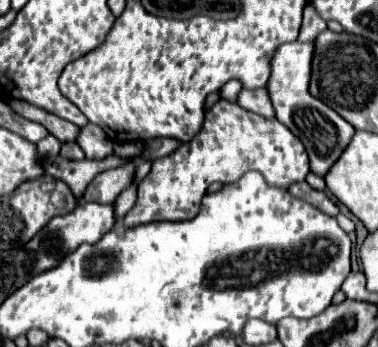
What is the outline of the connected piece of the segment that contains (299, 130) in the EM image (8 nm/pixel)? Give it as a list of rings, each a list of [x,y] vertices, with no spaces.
[[[298,41],[282,45],[274,55],[272,77],[266,87],[270,91],[270,99],[276,109],[276,119],[280,119],[280,123],[284,123],[304,143],[306,153],[310,157],[312,173],[324,177],[330,171],[330,167],[340,159],[340,155],[352,141],[356,129],[326,103],[310,95],[314,49],[316,47],[312,43],[298,43]]]

